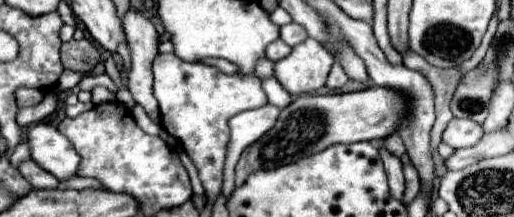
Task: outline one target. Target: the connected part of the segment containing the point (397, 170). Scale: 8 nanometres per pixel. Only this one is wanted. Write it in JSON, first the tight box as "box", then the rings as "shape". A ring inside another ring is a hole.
{"box":[378,145,404,199],"shape":[[[378,145],[378,151],[380,151],[382,163],[384,163],[386,175],[388,175],[390,193],[392,193],[396,199],[402,199],[402,193],[404,193],[404,173],[402,173],[402,163],[400,163],[400,159],[398,159],[396,155],[392,155],[384,145]]]}

